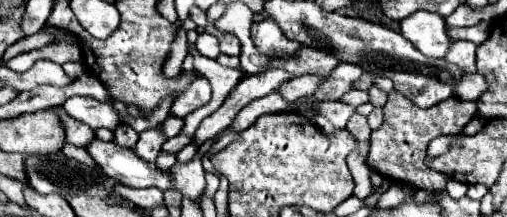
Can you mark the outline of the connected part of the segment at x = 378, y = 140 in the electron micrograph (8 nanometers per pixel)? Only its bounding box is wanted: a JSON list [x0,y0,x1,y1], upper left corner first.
[367,91,477,191]

